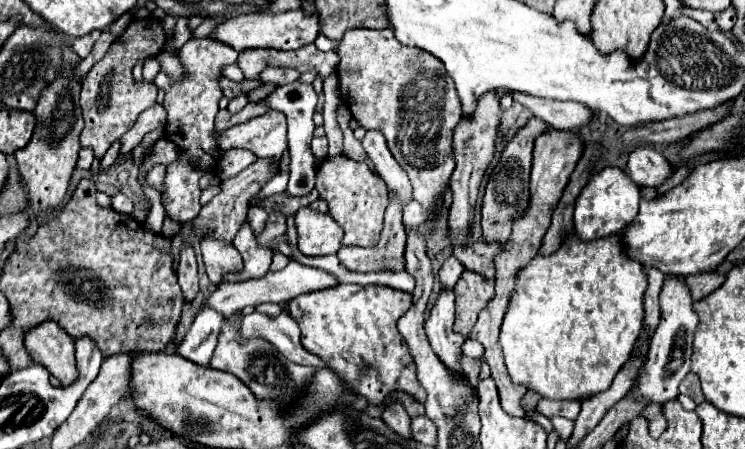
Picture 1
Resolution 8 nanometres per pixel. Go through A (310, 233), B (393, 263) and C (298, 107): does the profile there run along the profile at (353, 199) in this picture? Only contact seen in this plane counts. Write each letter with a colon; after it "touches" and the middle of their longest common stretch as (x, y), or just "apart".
A: touches (339, 225)
B: touches (381, 230)
C: touches (314, 178)

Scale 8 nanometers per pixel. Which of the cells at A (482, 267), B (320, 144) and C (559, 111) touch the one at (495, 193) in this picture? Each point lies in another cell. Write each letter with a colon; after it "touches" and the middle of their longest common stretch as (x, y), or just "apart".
A: touches (490, 242)
B: apart
C: touches (542, 119)

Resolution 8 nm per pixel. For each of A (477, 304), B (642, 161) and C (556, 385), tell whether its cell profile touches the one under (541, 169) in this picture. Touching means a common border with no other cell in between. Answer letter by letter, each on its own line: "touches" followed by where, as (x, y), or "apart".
A: touches (483, 307)
B: apart
C: touches (501, 324)

